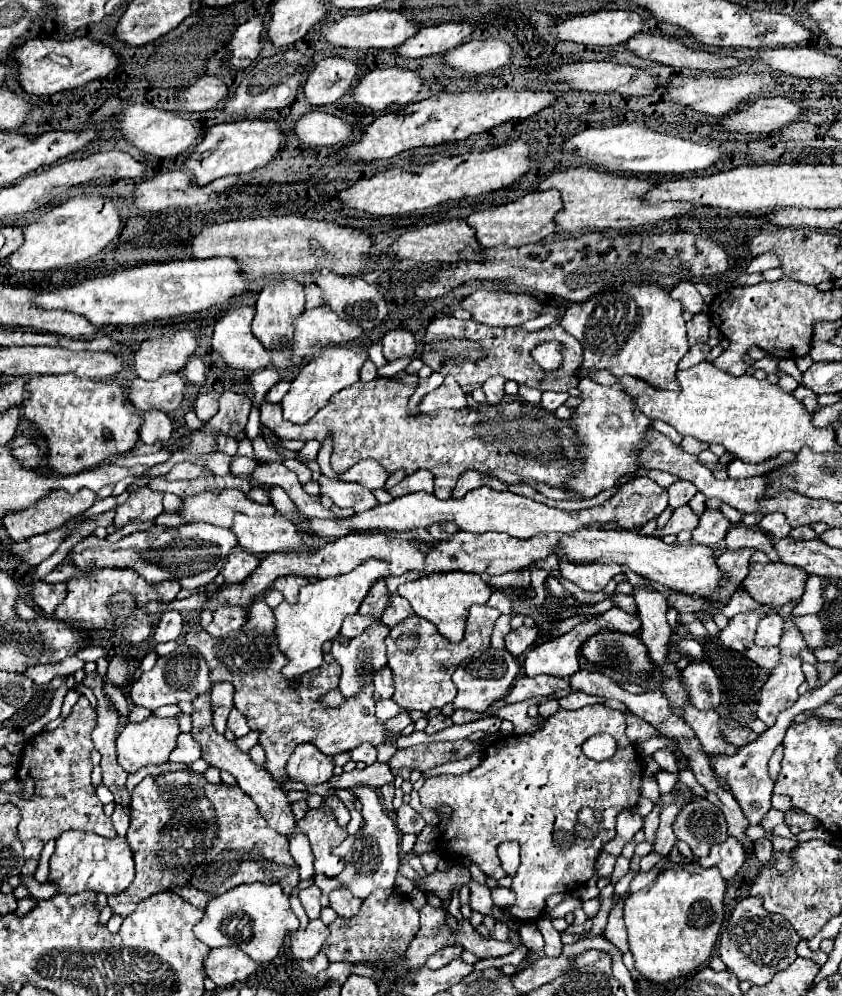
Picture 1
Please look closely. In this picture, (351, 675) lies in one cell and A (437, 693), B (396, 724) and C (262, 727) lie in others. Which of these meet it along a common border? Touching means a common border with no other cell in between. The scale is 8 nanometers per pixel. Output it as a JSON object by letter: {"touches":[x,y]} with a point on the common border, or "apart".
{"A":{"touches":[385,647]},"B":"apart","C":{"touches":[340,674]}}

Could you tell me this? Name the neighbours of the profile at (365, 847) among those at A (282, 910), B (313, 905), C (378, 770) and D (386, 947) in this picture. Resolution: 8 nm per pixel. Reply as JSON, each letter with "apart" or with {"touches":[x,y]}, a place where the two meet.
{"A":"apart","B":{"touches":[318,888]},"C":{"touches":[365,785]},"D":{"touches":[377,889]}}

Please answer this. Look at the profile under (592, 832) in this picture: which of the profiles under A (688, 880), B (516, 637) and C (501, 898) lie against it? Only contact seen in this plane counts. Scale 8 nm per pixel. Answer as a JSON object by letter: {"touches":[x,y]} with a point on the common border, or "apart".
{"A":"apart","B":"apart","C":{"touches":[514,893]}}

